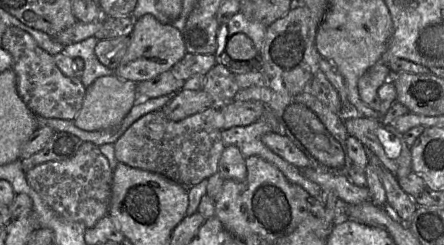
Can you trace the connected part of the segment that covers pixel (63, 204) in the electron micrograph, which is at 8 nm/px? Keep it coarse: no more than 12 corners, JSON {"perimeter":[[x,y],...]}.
{"perimeter":[[83,142],[72,158],[25,177],[67,221],[92,228],[109,213],[113,170]]}

